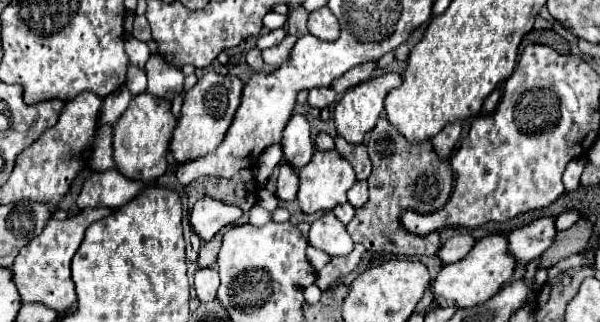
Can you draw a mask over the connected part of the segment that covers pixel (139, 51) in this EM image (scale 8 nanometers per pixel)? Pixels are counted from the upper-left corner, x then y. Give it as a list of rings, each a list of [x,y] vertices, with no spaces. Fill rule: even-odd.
[[[126,37],[124,41],[124,49],[126,49],[126,55],[130,59],[132,65],[138,65],[138,67],[144,67],[146,59],[150,57],[150,49],[144,41],[138,41],[134,37]]]

